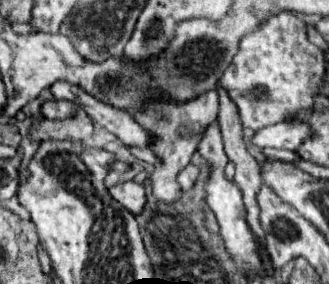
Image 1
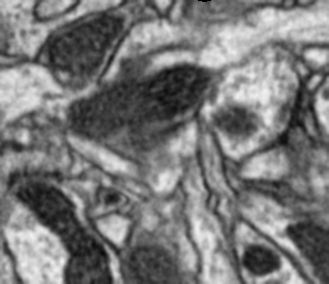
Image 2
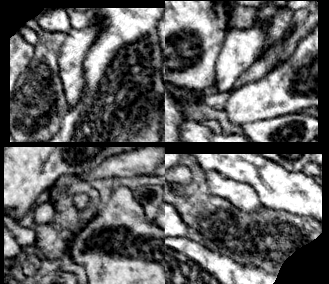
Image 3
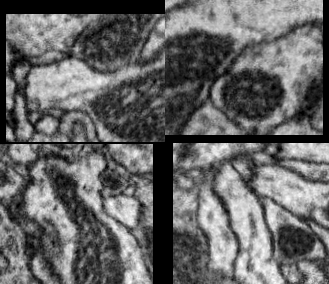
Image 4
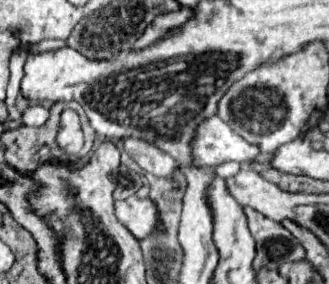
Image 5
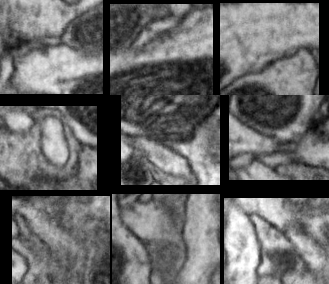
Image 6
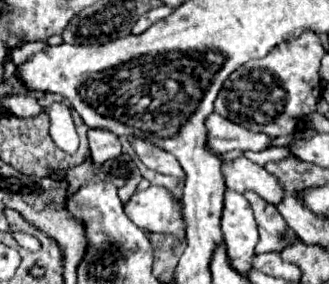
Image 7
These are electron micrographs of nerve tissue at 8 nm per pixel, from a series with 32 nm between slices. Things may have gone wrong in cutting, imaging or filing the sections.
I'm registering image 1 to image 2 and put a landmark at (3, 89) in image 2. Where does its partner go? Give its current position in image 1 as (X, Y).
(23, 61)

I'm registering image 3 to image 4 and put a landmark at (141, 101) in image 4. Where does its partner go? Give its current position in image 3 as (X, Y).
(93, 126)

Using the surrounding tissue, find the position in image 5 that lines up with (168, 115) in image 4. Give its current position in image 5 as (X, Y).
(174, 123)

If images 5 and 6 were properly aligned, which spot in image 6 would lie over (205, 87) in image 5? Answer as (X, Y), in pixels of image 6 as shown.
(198, 94)

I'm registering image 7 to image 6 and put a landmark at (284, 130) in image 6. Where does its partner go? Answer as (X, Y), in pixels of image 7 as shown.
(271, 126)

